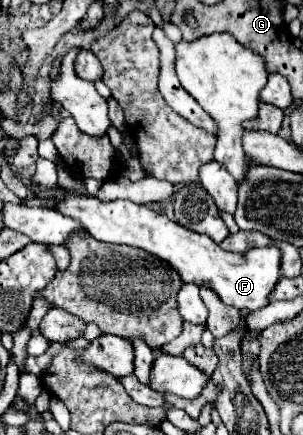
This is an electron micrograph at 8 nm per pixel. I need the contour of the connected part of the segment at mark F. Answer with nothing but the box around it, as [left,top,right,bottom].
[34,186,282,312]

